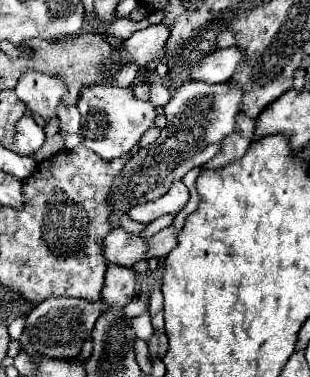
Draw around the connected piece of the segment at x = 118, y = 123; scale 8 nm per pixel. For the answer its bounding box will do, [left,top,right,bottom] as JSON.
[77,83,157,161]

